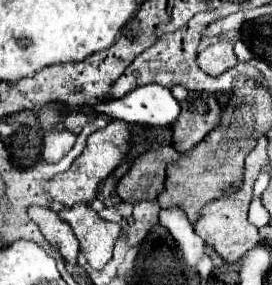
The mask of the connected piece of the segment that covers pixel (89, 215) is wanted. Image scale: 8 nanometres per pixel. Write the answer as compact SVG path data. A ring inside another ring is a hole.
M77 203L59 211L61 219L71 223L73 233L79 239L81 251L85 251L91 267L101 269L113 255L113 245L119 237L117 223L105 221L87 203Z

